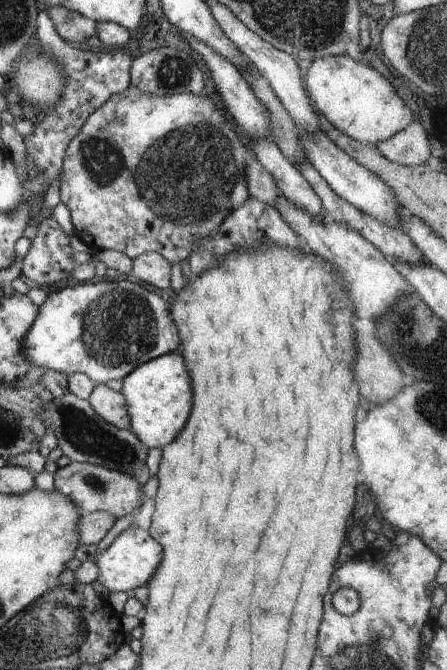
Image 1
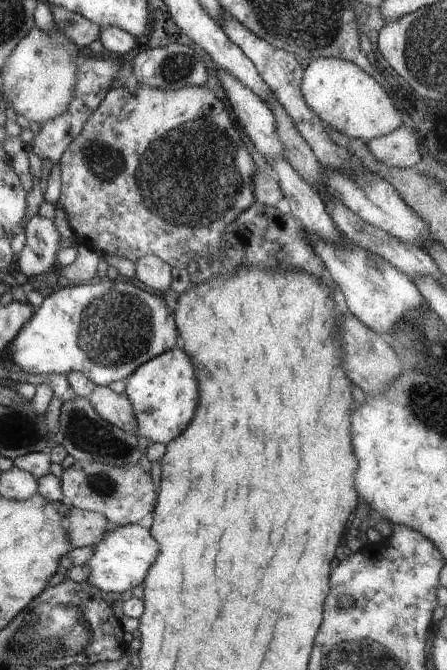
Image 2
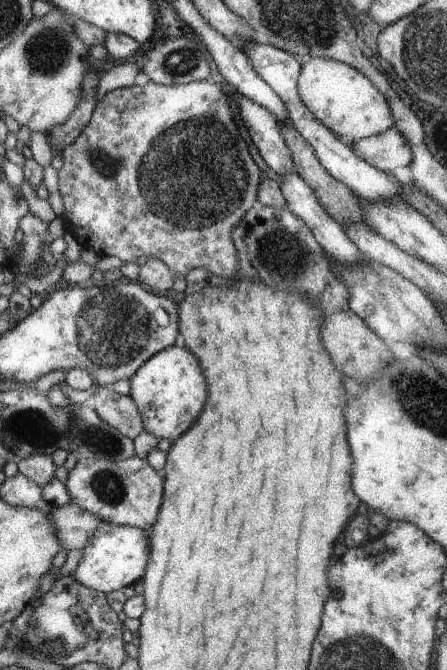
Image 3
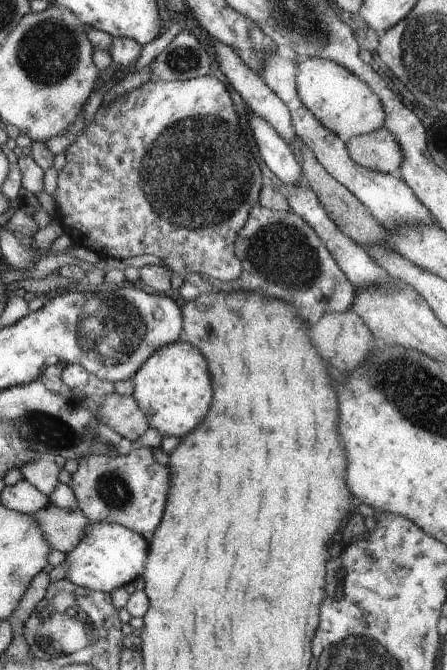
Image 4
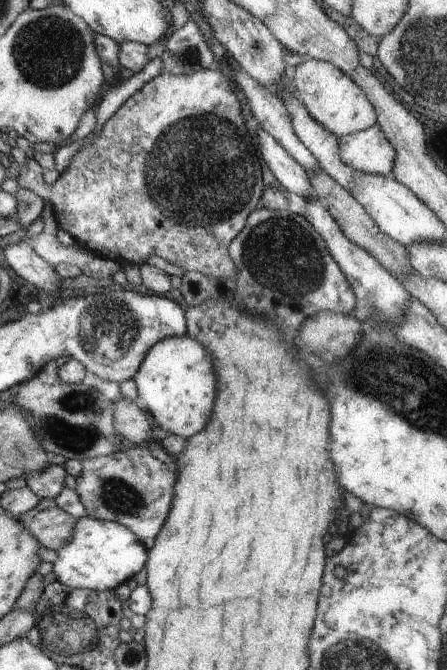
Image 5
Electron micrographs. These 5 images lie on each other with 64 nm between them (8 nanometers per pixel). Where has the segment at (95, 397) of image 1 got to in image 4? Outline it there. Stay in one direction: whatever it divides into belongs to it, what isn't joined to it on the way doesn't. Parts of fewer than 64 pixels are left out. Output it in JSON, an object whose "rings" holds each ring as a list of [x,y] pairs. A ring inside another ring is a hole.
{"rings":[[[116,392],[95,398],[106,425],[128,441],[137,441],[146,431],[146,417],[133,397]]]}

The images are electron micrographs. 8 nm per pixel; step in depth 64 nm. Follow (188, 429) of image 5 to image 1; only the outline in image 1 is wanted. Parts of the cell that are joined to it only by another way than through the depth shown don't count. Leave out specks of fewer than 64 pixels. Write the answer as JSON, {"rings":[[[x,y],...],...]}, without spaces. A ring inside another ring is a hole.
{"rings":[[[165,354],[141,364],[123,378],[121,393],[130,416],[130,430],[148,449],[164,447],[180,434],[194,398],[190,374],[180,354]]]}

